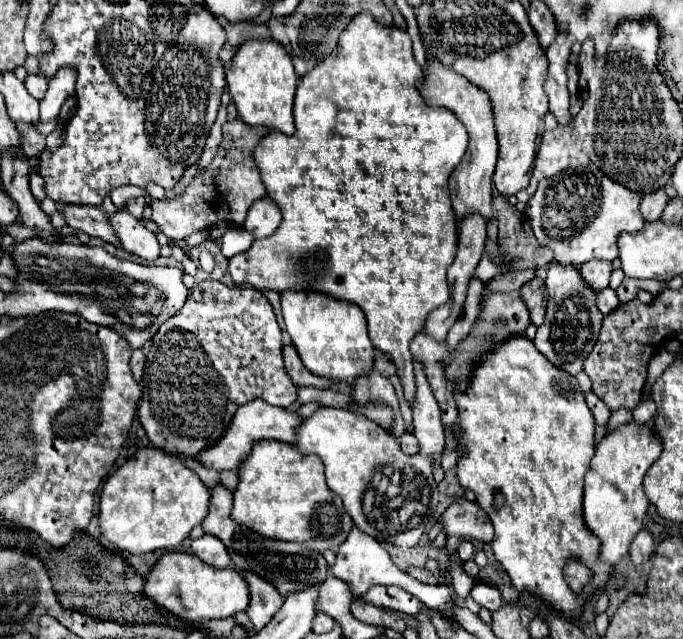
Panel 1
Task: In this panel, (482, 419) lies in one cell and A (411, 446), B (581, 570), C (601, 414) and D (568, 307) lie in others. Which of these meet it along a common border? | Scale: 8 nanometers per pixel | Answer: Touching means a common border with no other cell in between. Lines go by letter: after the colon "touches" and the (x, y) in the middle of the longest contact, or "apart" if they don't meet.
A: apart
B: touches (569, 583)
C: touches (589, 409)
D: touches (551, 362)

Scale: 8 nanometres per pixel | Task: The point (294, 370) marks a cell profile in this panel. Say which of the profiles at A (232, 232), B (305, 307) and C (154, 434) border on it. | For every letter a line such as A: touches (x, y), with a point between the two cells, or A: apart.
A: apart
B: touches (307, 368)
C: touches (286, 370)

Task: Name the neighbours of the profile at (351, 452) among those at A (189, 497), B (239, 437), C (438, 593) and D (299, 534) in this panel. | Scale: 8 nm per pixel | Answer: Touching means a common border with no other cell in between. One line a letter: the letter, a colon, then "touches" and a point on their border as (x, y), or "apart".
A: apart
B: touches (296, 430)
C: touches (363, 532)
D: touches (326, 482)

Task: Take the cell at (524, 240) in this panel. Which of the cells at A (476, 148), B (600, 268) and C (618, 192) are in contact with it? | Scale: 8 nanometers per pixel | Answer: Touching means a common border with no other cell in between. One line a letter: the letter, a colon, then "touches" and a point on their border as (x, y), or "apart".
A: touches (492, 207)
B: apart
C: touches (537, 238)

